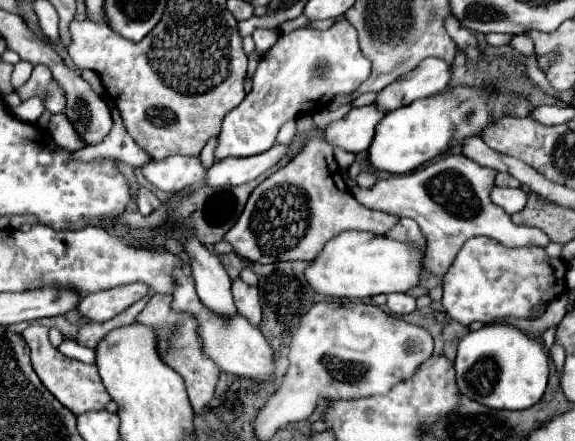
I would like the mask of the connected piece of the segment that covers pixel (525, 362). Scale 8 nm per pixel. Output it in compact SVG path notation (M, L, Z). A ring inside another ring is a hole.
M487 324L465 334L455 358L457 384L463 396L501 410L523 410L537 404L545 392L549 378L549 354L543 342L525 336L521 328L511 324Z

